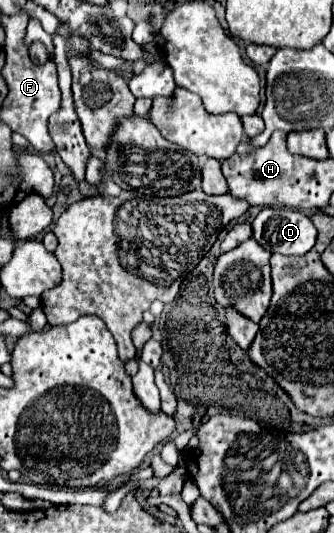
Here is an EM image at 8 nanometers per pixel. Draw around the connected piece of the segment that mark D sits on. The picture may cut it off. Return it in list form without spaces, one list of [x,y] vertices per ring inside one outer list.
[[[265,207],[253,219],[253,239],[269,253],[305,255],[313,249],[317,229],[311,219],[295,209]]]

